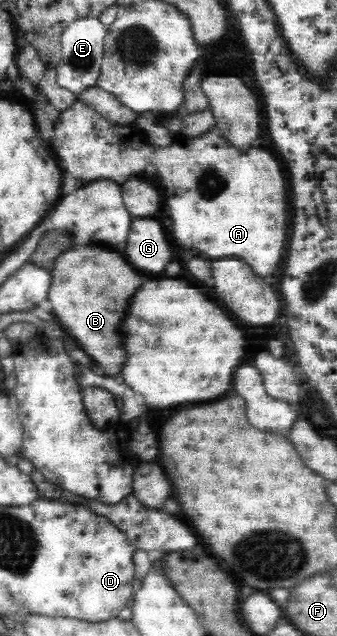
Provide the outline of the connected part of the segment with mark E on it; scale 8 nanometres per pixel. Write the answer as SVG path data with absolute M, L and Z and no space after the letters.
M99 17L77 18L65 26L60 35L60 46L62 49L61 63L56 65L56 81L74 94L96 85L97 75L101 62L103 61L104 39L108 26L104 25Z

